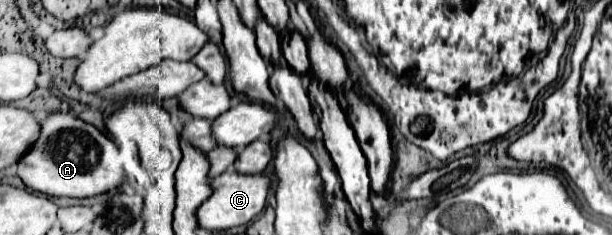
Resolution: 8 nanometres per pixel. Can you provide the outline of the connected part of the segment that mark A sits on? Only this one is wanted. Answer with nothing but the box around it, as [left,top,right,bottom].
[17,113,139,197]

